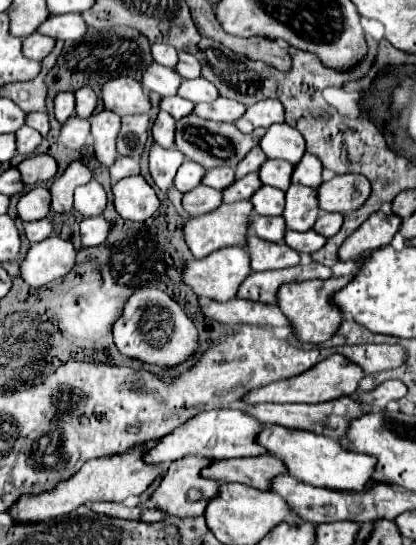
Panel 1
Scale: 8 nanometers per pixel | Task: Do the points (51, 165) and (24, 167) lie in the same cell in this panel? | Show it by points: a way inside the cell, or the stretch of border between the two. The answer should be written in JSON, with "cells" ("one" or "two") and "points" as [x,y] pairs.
{"cells":"one","points":[[37,162]]}

